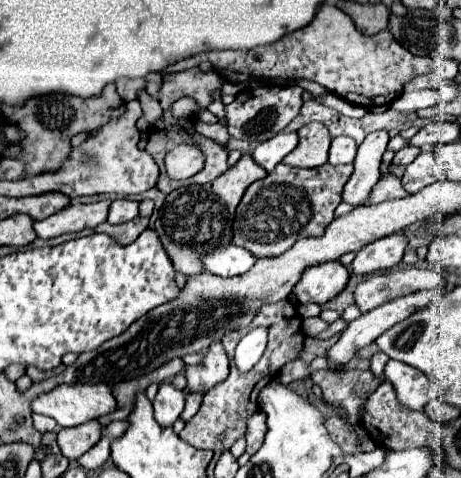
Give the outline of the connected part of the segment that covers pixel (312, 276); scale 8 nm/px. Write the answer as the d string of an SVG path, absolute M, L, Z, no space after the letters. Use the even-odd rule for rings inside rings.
M329 261L307 269L301 281L293 287L293 295L299 303L325 305L337 297L349 281L349 271L341 261Z

